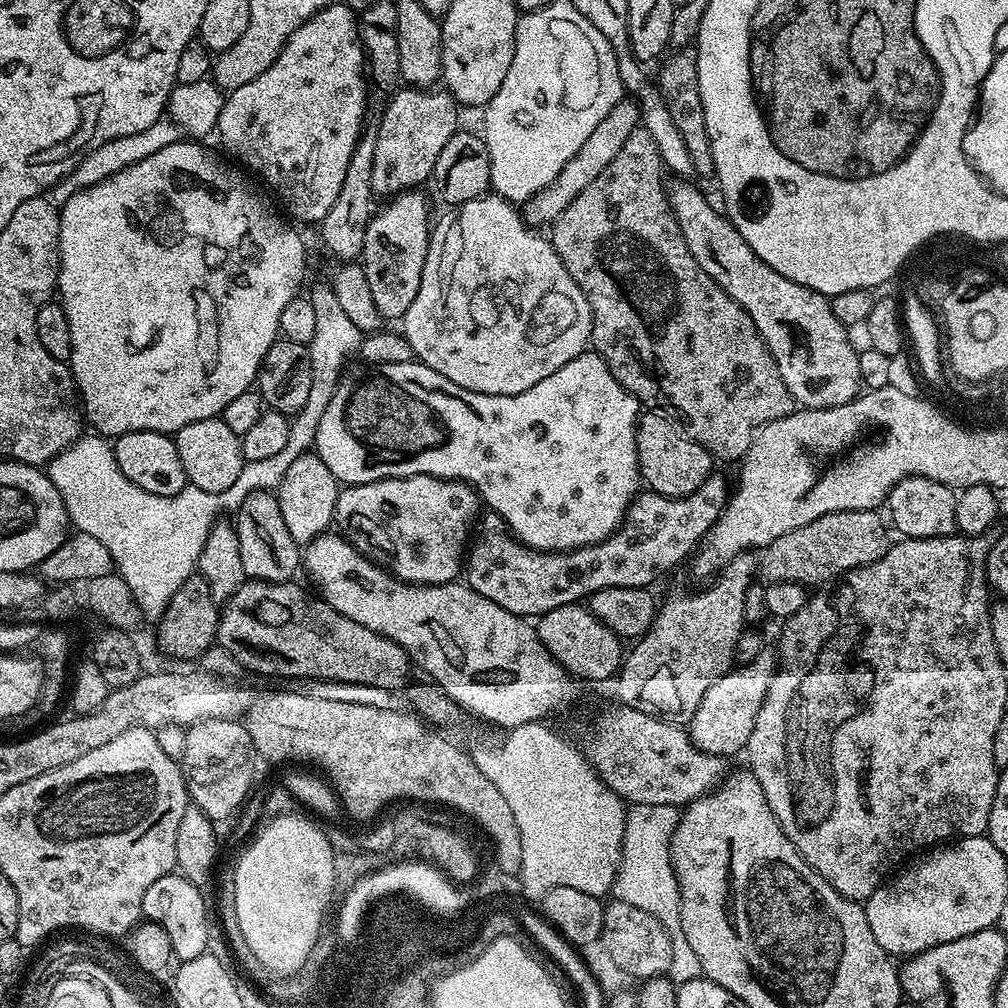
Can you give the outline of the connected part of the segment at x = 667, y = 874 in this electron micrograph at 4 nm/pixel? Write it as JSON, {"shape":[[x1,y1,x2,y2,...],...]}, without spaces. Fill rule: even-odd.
{"shape":[[633,804,627,809,622,834,620,869,616,871,616,880,612,883,611,891,615,899,630,902,630,906,638,906,638,910,646,910,646,914,654,914,654,918,662,922,670,938,672,963,676,965,669,968,666,973,668,979,673,982,698,980,702,976,702,962,698,962,690,942,686,942,686,934,682,934,678,878,674,874,668,849,668,843,672,840,674,830,680,821,680,813,680,808,669,804,666,806],[679,964,684,964,684,968,679,968]]}

